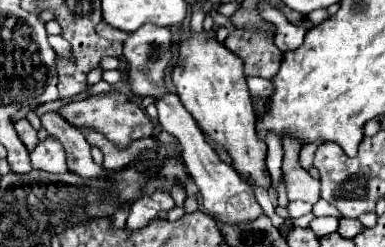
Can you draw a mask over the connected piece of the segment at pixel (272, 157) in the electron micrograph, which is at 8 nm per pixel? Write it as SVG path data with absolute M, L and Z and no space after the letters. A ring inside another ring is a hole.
M268 135L266 137L266 145L268 145L268 157L266 157L266 165L268 165L268 173L270 173L270 179L272 179L272 185L270 189L278 191L278 183L280 183L280 177L282 177L282 143L278 143L278 137L276 135Z

